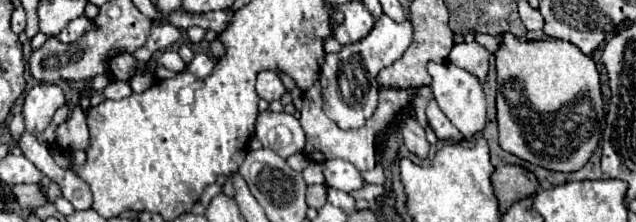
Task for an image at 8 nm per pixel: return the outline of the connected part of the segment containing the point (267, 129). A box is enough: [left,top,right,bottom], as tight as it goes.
[254,111,304,159]

